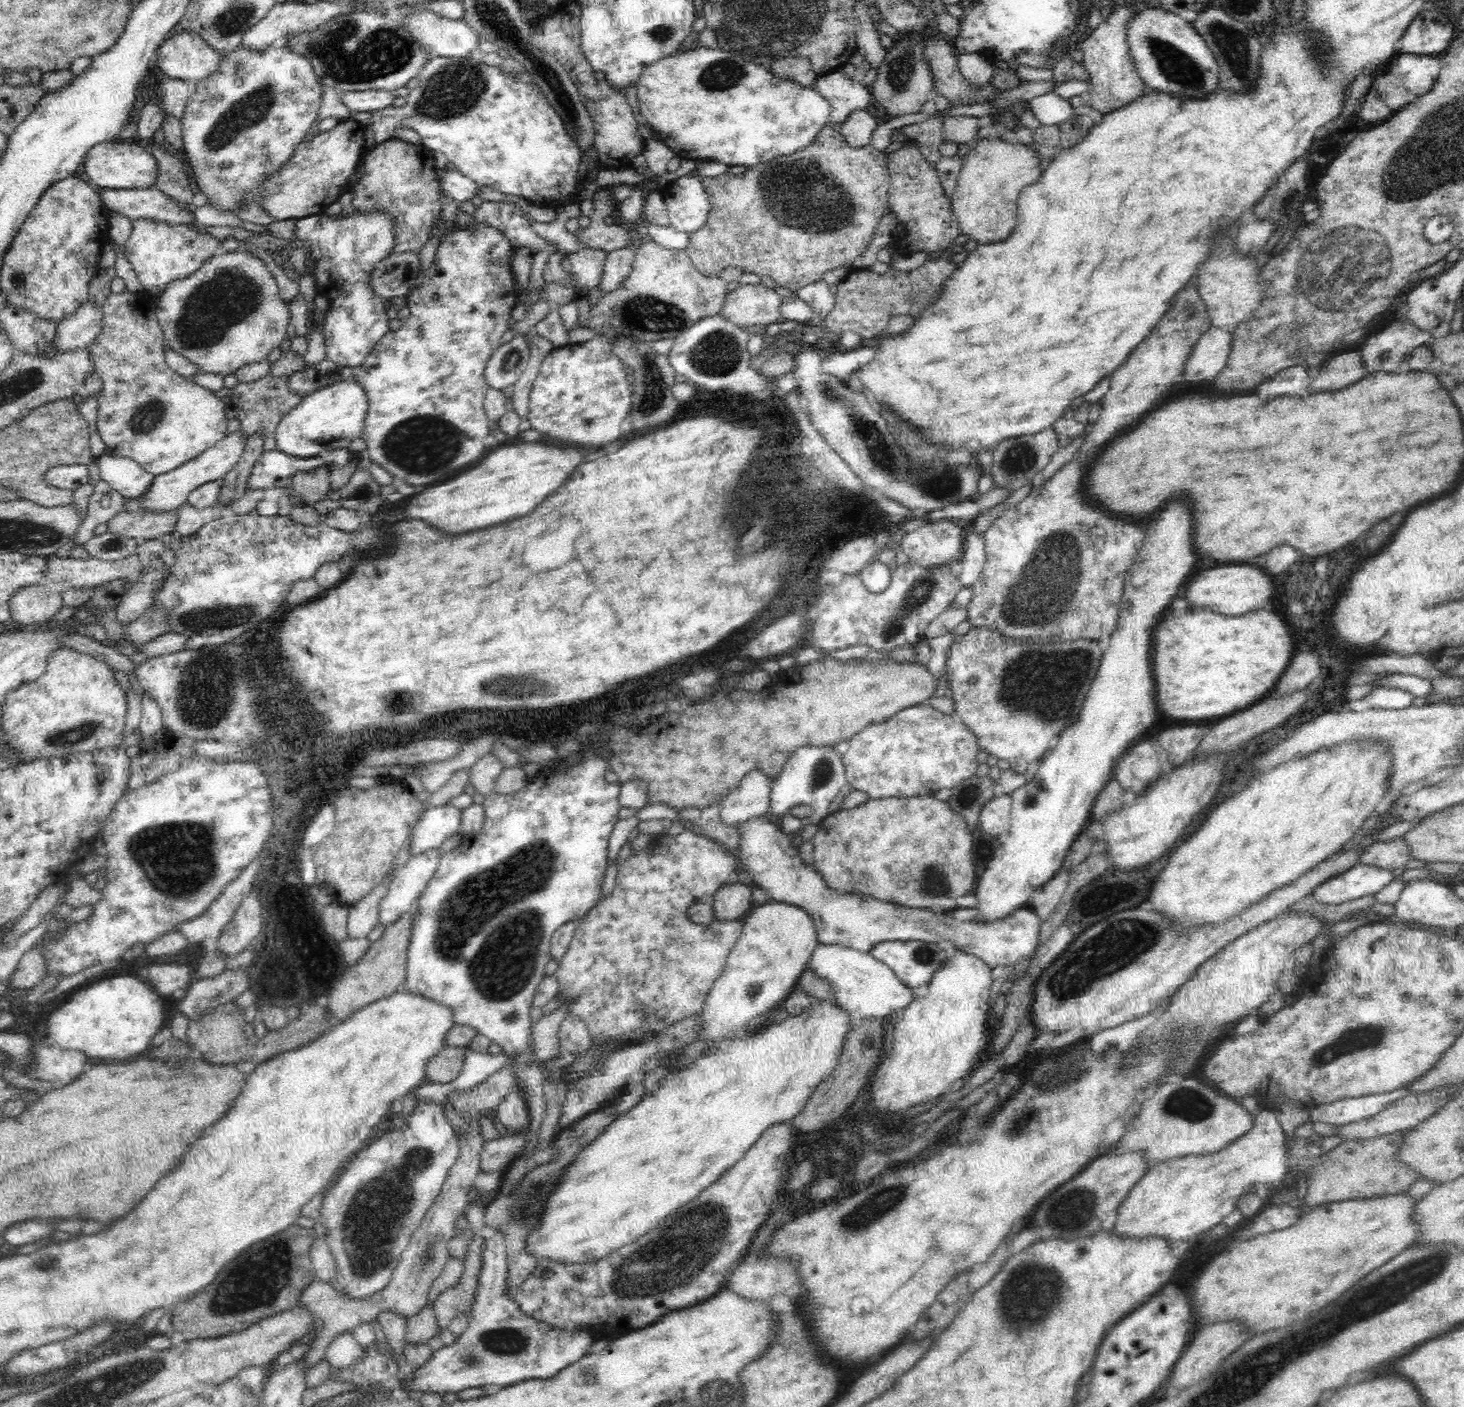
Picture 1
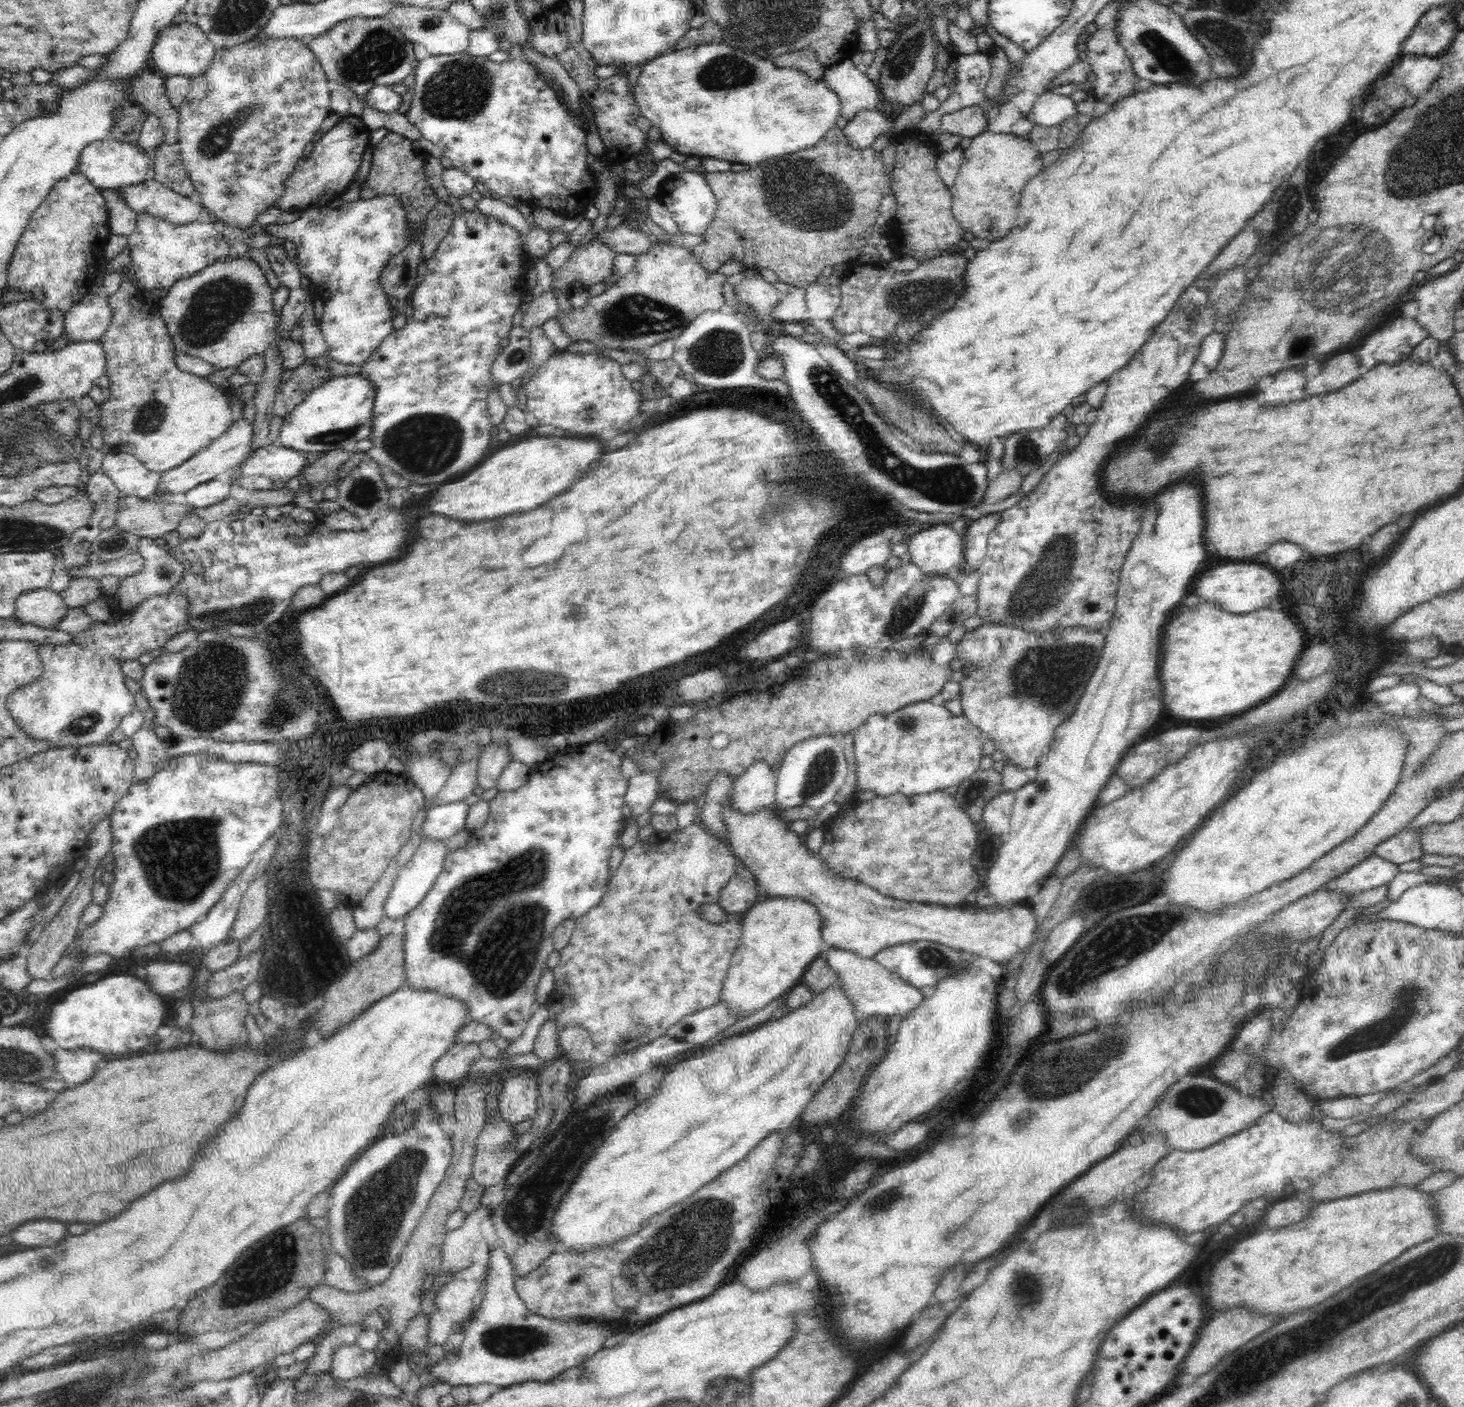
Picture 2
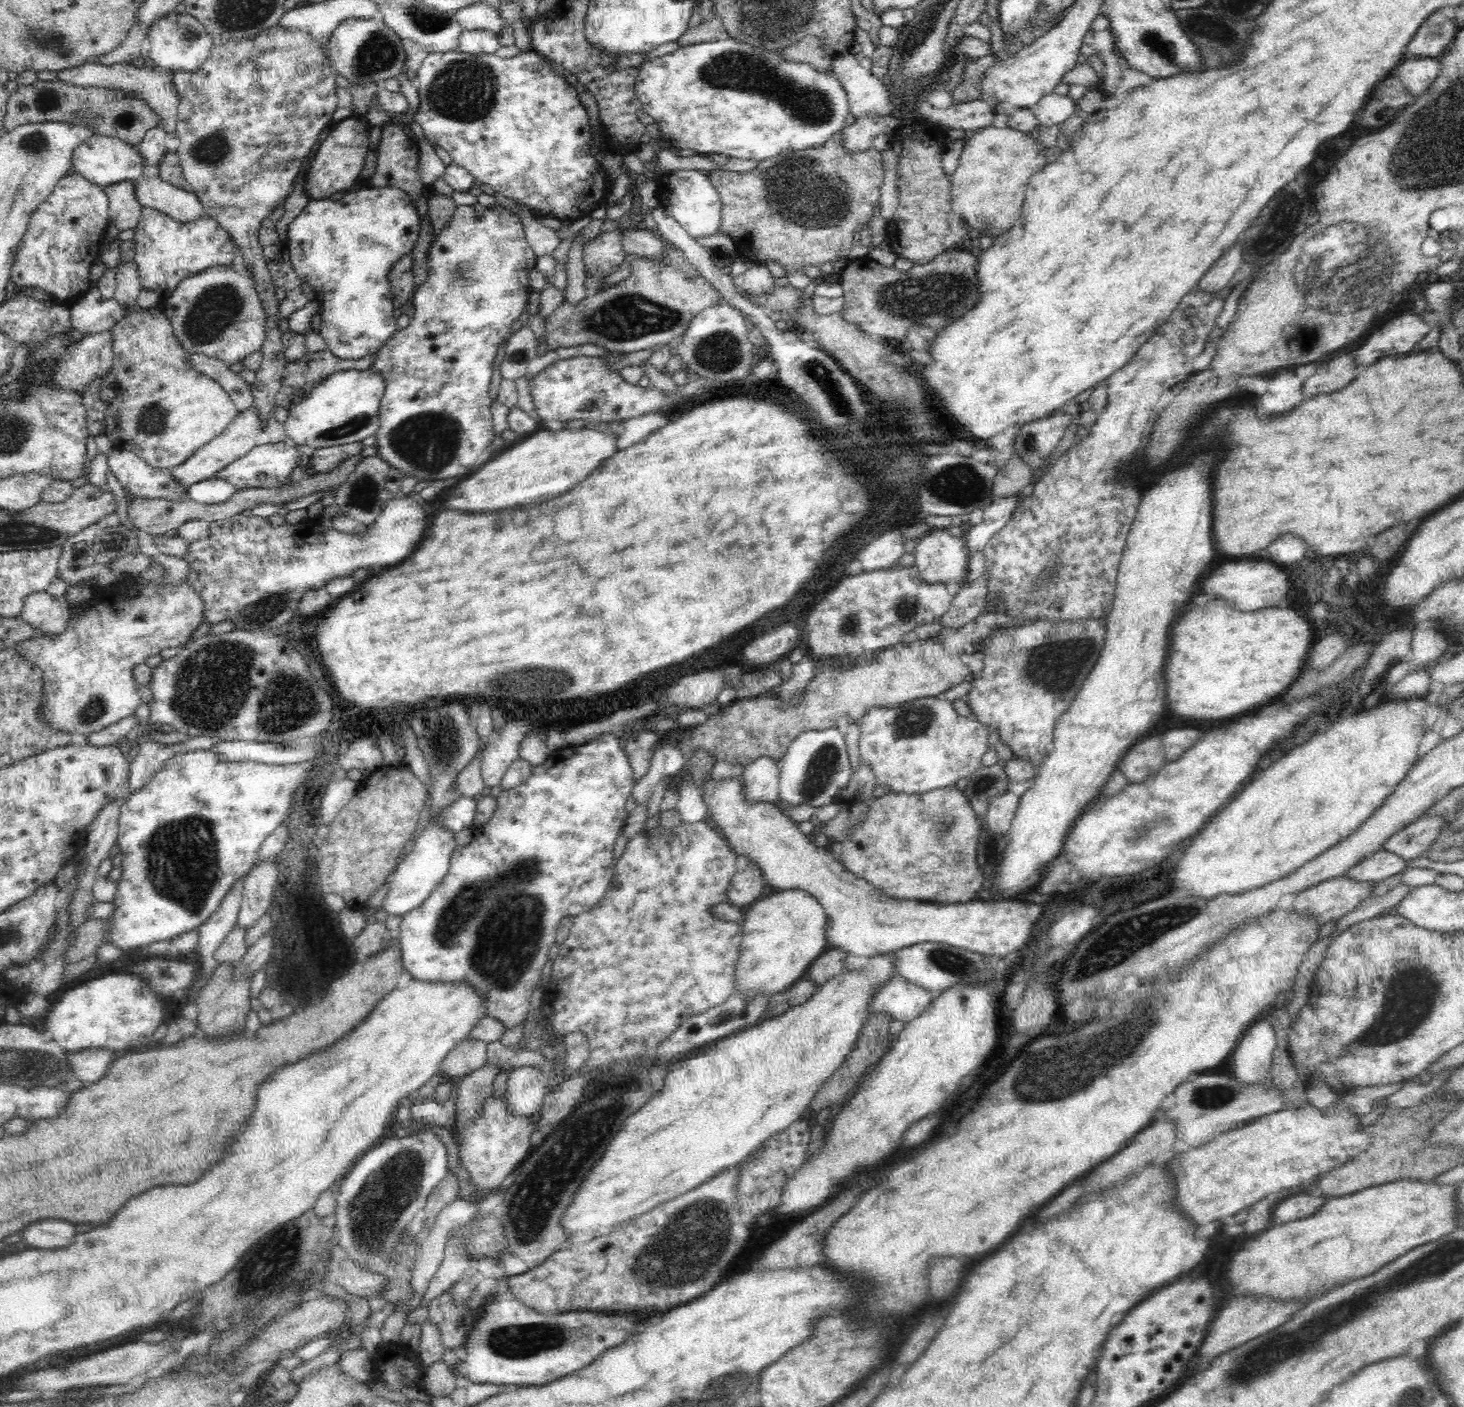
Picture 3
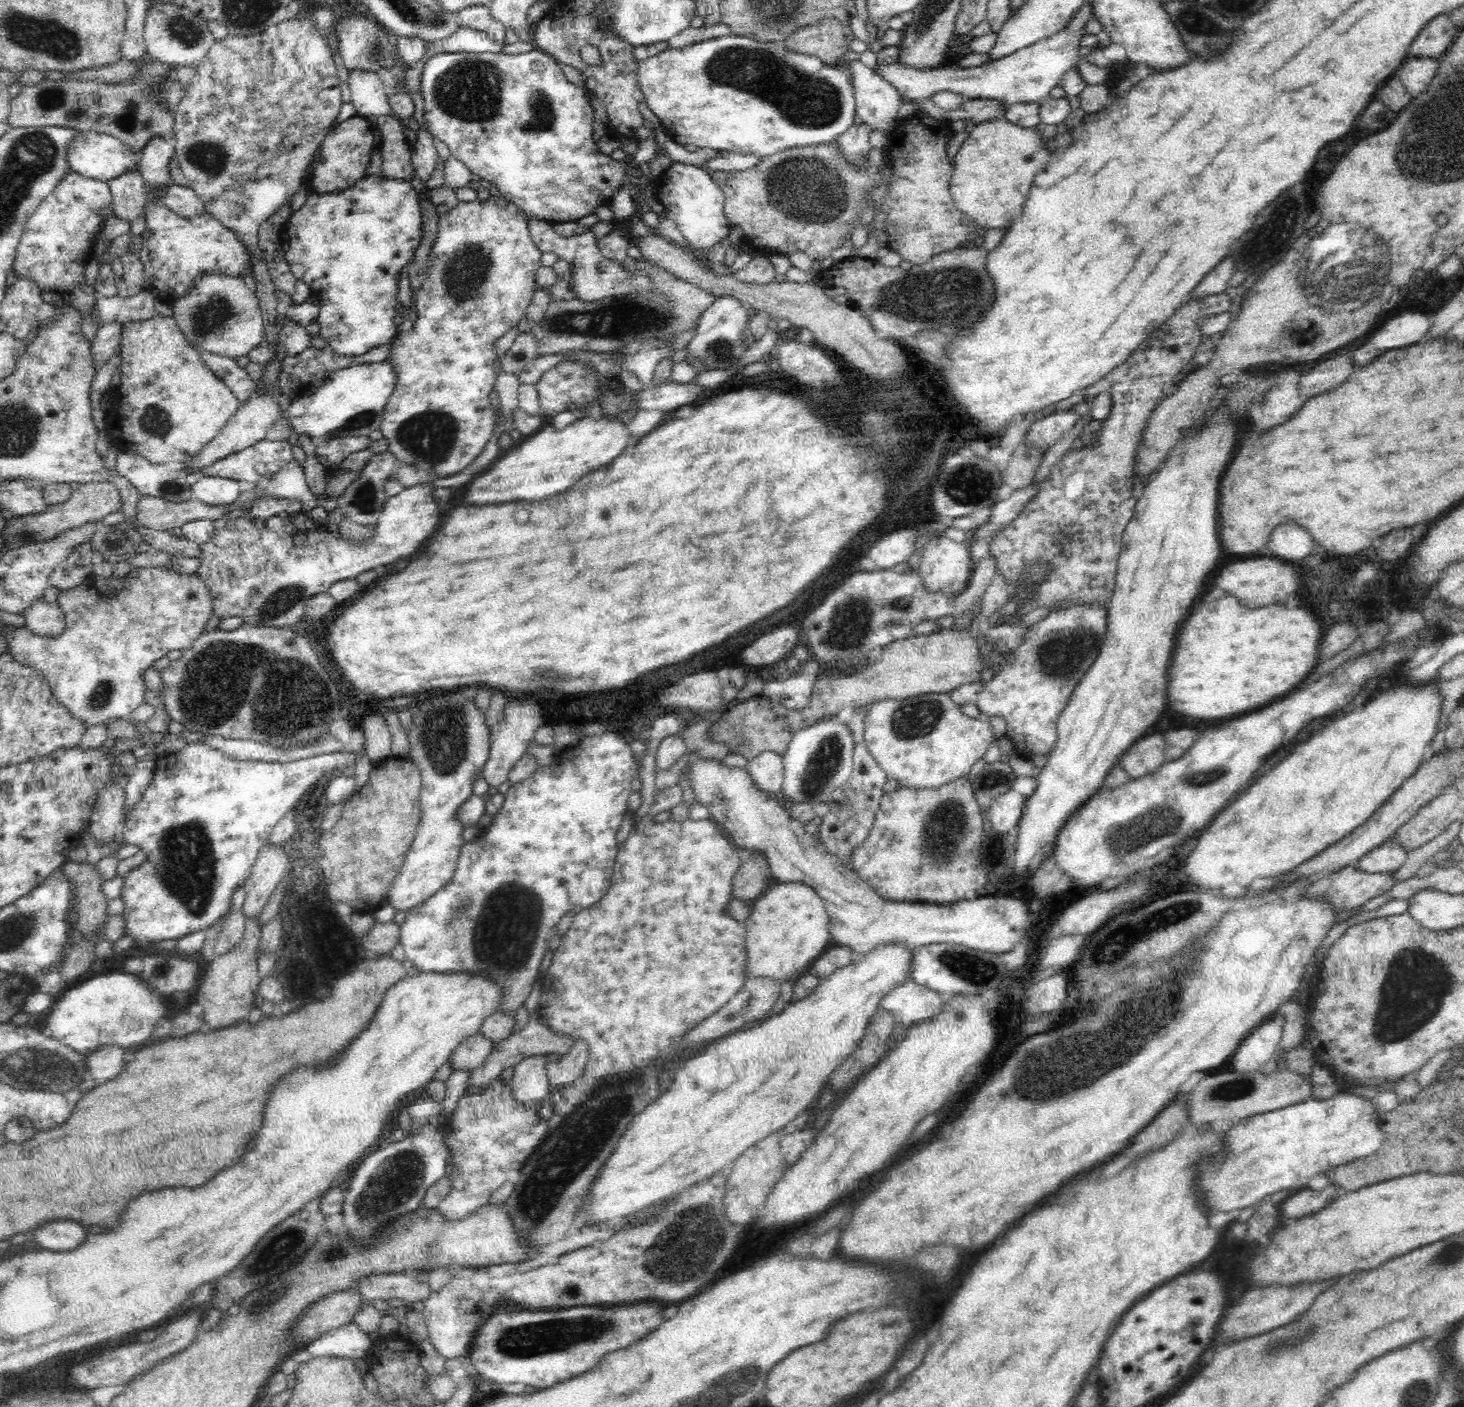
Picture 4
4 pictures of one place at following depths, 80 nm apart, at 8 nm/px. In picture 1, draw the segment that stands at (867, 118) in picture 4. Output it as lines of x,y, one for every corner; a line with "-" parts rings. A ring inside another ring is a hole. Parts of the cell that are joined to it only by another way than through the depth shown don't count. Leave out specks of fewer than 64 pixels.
843,68
817,76
814,87
830,103
829,125
842,124
855,111
864,110
873,98
870,85
848,79

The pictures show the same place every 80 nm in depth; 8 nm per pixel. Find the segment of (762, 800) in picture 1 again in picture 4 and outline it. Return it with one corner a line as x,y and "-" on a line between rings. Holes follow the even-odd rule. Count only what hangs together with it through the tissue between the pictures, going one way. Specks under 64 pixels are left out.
762,752
747,762
745,768
750,773
755,788
768,794
778,794
783,783
783,756
775,752

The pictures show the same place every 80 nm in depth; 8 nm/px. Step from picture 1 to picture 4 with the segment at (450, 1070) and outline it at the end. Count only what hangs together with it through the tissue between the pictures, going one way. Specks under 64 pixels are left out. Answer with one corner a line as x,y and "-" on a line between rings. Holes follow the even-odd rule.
478,1032
463,1040
456,1050
451,1052
449,1062
454,1071
475,1070
490,1056
494,1044
491,1038
486,1038

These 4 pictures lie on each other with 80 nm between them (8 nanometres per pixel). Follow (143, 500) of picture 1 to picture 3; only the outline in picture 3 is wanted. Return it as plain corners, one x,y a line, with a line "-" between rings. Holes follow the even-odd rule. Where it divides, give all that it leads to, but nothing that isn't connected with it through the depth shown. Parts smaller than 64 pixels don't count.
250,406
248,410
237,413
234,420
216,438
207,442
182,464
171,469
172,478
178,480
182,486
187,488
196,484
196,482
214,477
218,470
226,468
230,462
238,460
240,456
244,456
246,452
250,452
258,444
256,440
258,440
258,434
264,431
264,428
261,427
264,423
266,423
266,420
258,416
257,410
253,406

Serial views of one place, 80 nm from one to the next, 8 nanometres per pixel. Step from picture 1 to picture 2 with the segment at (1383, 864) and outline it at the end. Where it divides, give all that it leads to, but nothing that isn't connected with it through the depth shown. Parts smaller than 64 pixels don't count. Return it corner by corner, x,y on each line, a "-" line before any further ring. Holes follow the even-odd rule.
1404,828
1390,838
1387,838
1384,842
1377,844
1374,847
1373,854
1398,865
1419,859
1423,854
1419,841
1420,835
1421,828

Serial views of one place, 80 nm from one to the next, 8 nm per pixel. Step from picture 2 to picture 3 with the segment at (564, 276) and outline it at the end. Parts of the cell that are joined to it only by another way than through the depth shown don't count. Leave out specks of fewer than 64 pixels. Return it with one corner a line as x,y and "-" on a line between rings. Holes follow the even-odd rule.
626,222
619,228
602,232
590,244
583,246
582,262
585,272
597,272
598,276
608,276
615,268
624,262
626,253
622,248
620,237
626,229

